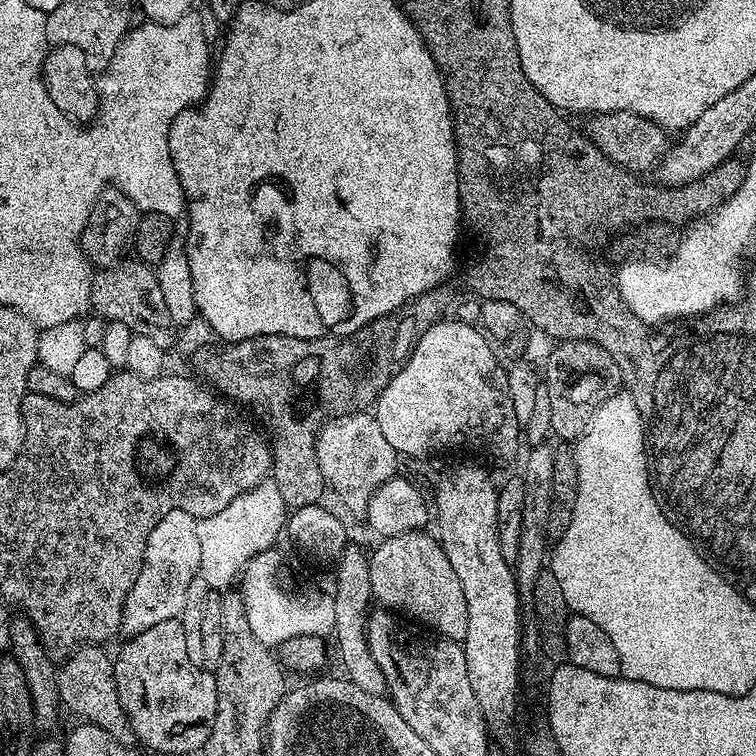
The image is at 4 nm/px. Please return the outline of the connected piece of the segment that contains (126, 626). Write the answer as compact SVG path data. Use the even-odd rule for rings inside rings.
M171 512L163 516L150 530L148 540L144 544L144 561L140 573L130 594L126 594L122 610L120 632L125 637L142 634L142 630L150 630L150 626L158 626L158 622L183 617L186 589L198 575L202 555L196 522L197 517L190 514Z

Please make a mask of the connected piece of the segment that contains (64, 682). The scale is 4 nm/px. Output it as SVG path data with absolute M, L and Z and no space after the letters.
M84 645L66 660L57 671L61 705L80 716L85 723L104 729L114 741L124 747L133 747L136 739L129 726L127 712L118 698L117 682L113 674L114 662L99 645Z

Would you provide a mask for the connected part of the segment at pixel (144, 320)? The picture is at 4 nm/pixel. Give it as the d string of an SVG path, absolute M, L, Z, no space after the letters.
M125 258L112 268L95 273L91 311L105 321L125 324L133 334L158 342L160 348L171 349L174 325L167 308L166 297L162 286L159 285L157 273L139 259Z

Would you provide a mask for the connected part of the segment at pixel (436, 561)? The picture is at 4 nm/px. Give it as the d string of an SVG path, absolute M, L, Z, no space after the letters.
M403 532L378 542L378 548L371 551L368 560L372 597L387 611L430 628L445 640L462 642L469 626L465 594L439 539L426 533Z

